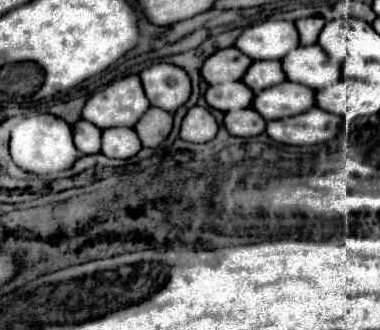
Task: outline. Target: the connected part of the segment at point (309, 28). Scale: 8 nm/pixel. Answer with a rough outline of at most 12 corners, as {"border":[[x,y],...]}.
{"border":[[320,16],[296,20],[302,46],[316,44],[326,20]]}

